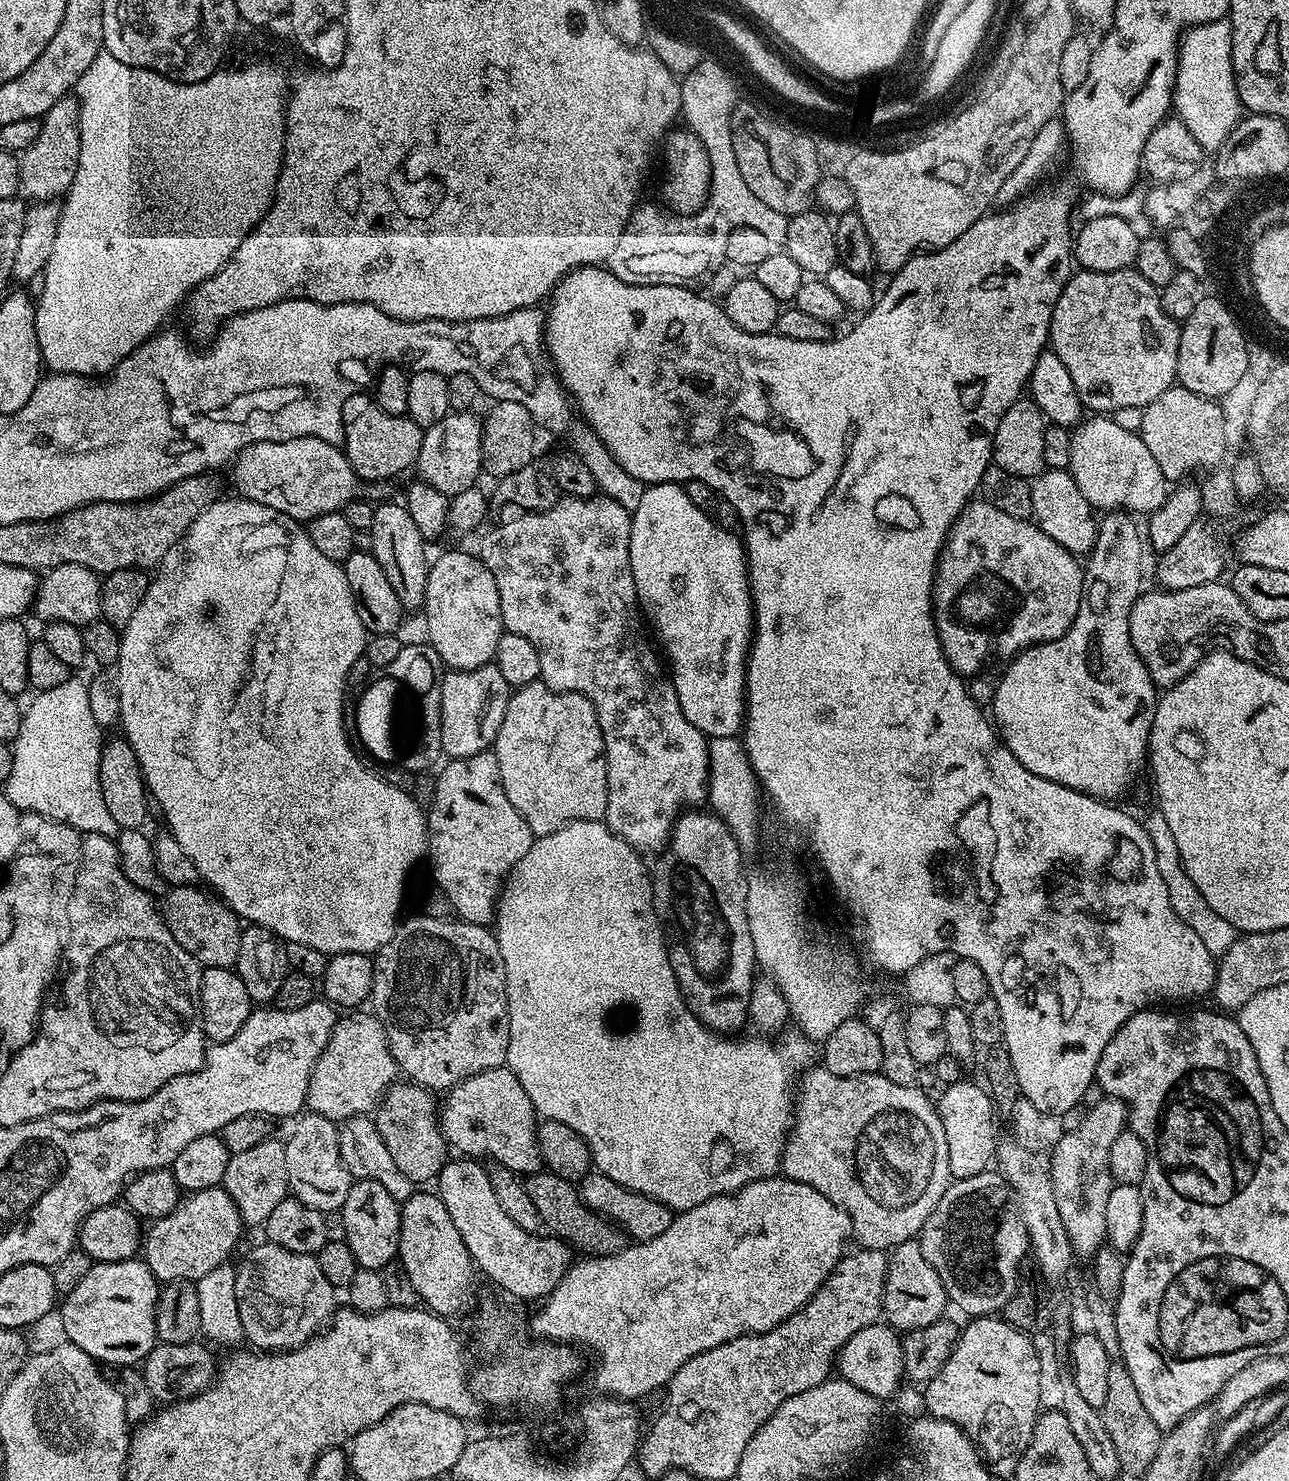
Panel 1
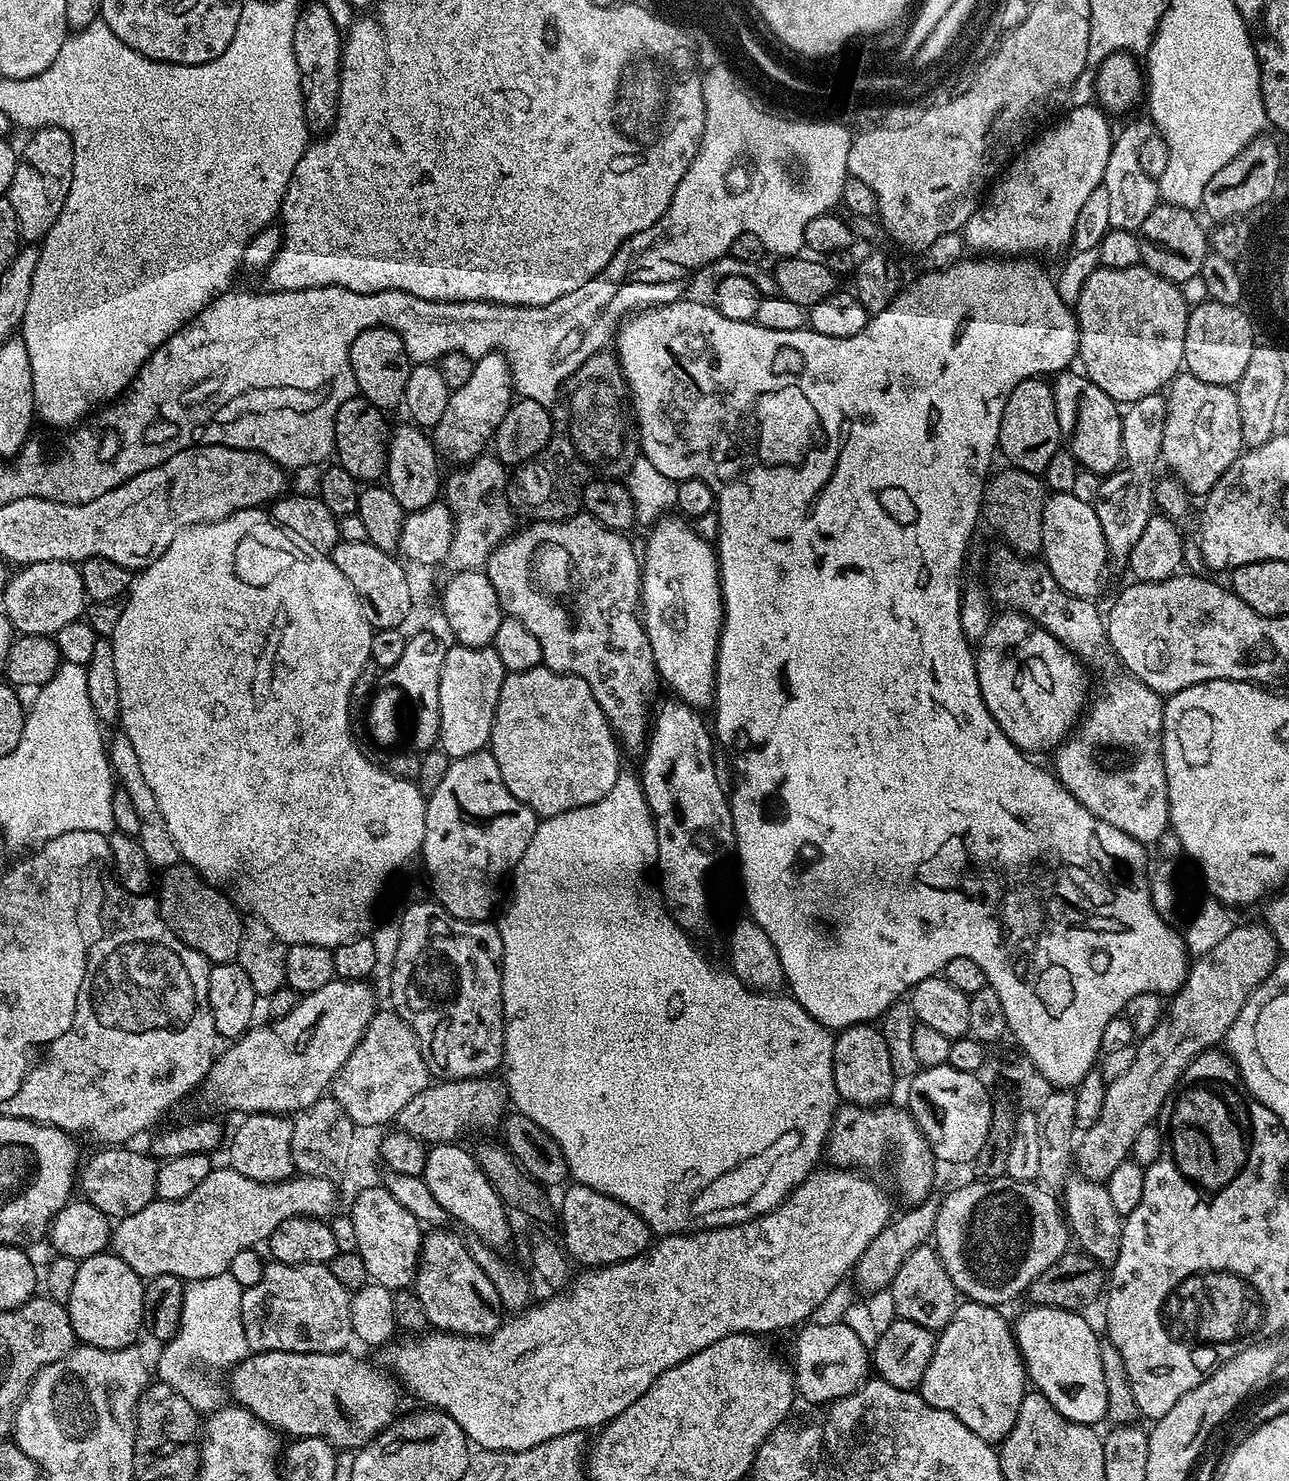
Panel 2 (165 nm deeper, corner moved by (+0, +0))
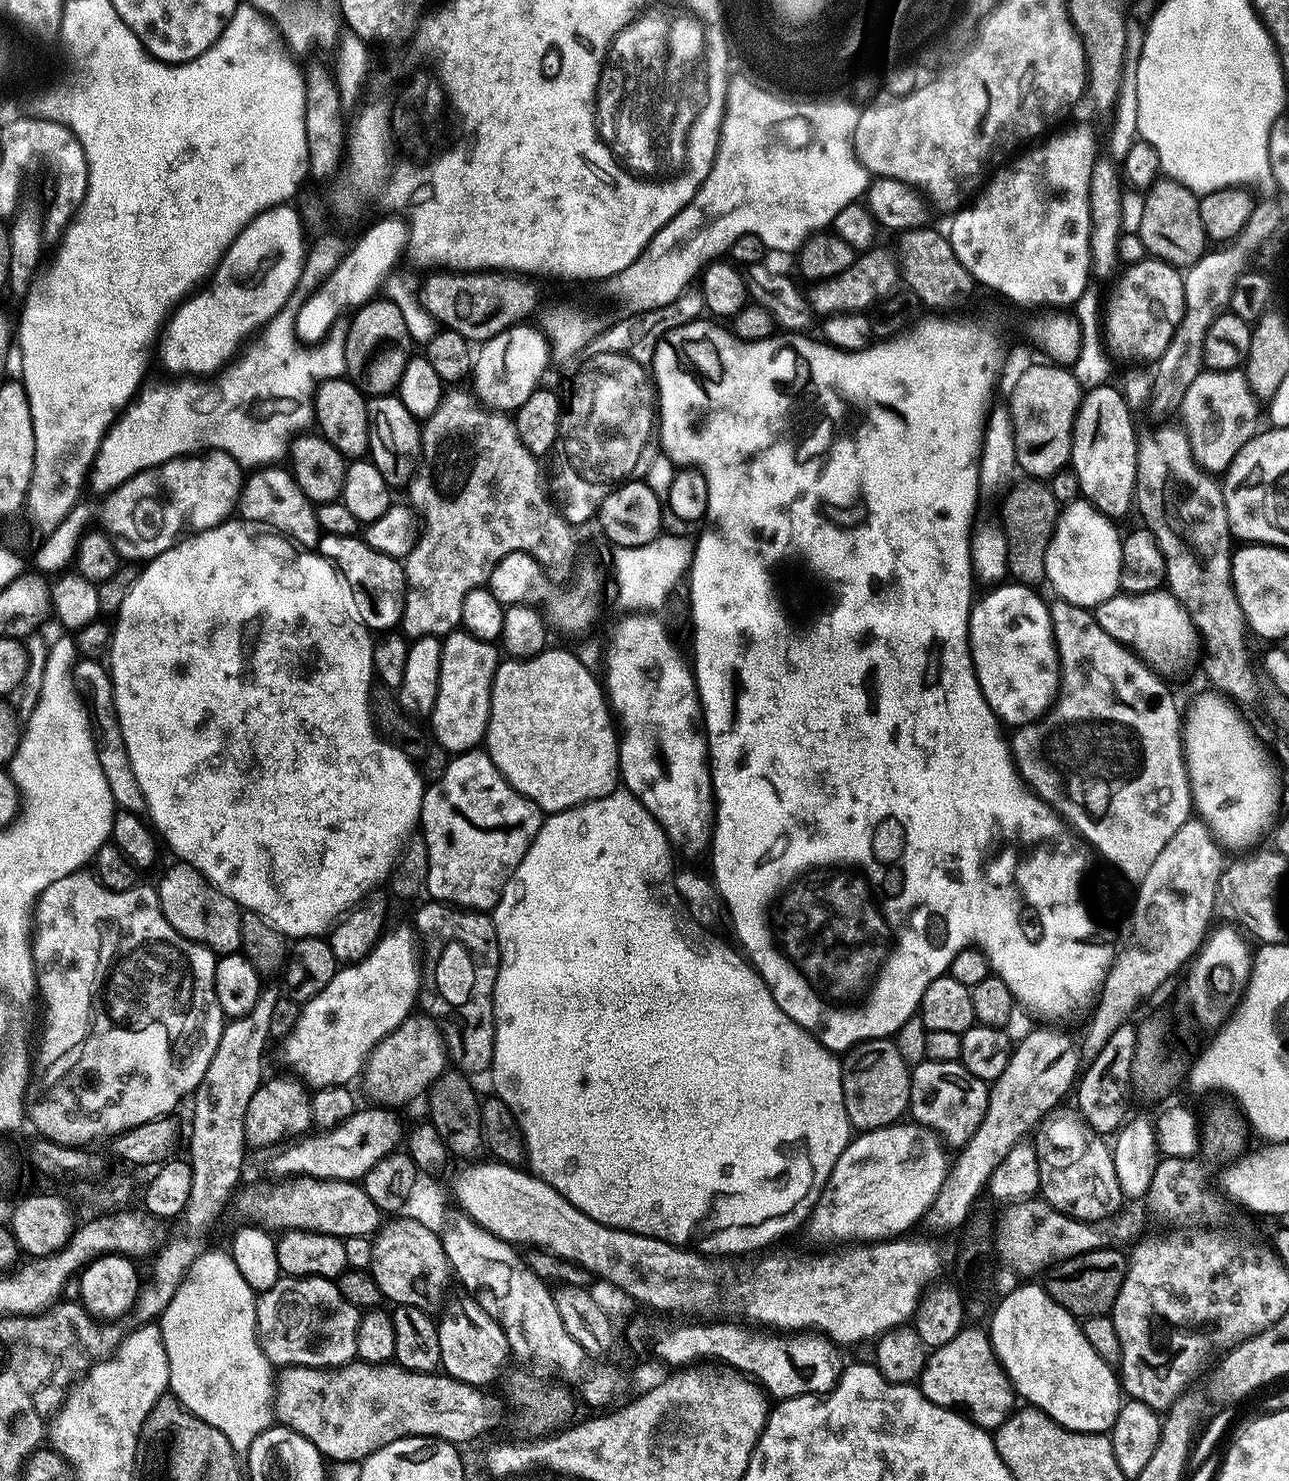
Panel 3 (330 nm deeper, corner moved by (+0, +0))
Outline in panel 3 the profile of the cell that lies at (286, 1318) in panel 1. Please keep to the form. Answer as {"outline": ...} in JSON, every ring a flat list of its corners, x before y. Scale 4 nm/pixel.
{"outline":[[284,1276,274,1286,259,1293,256,1302,256,1337,266,1358,274,1366,306,1366,307,1368,339,1368,357,1359,356,1339,362,1312,342,1298,336,1280,321,1276]]}

